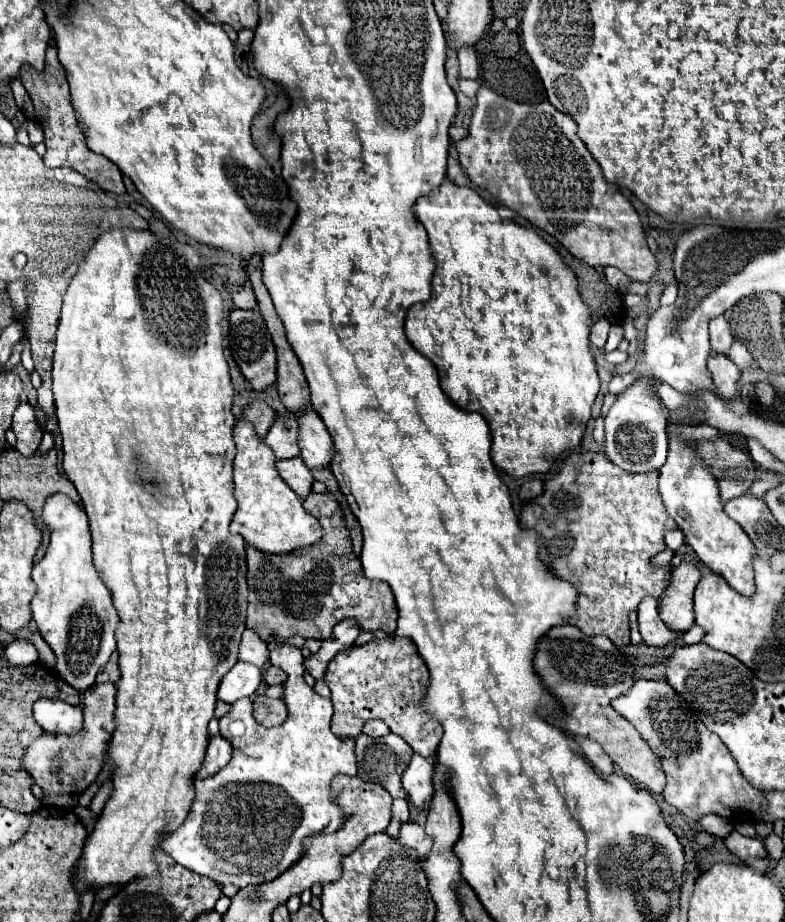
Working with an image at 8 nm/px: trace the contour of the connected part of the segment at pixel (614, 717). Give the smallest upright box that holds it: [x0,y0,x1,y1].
[534,625,666,793]

